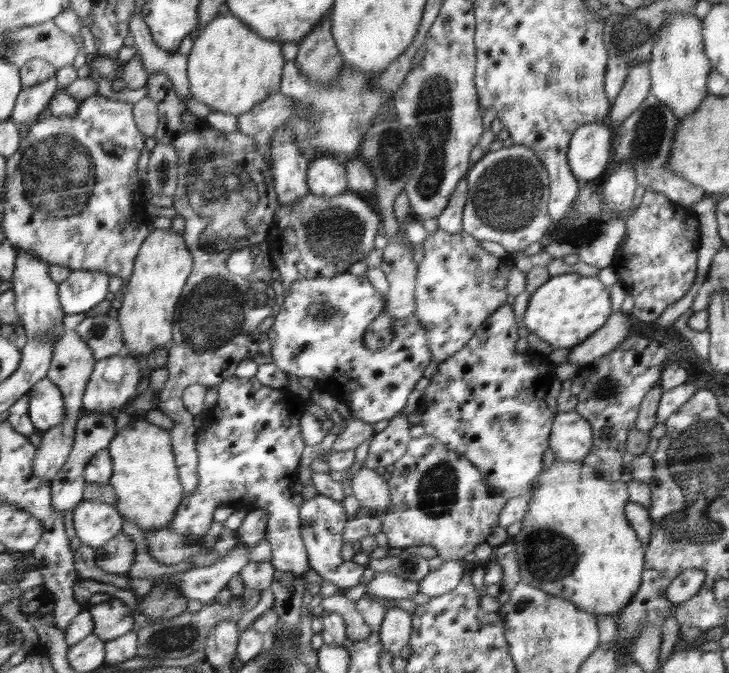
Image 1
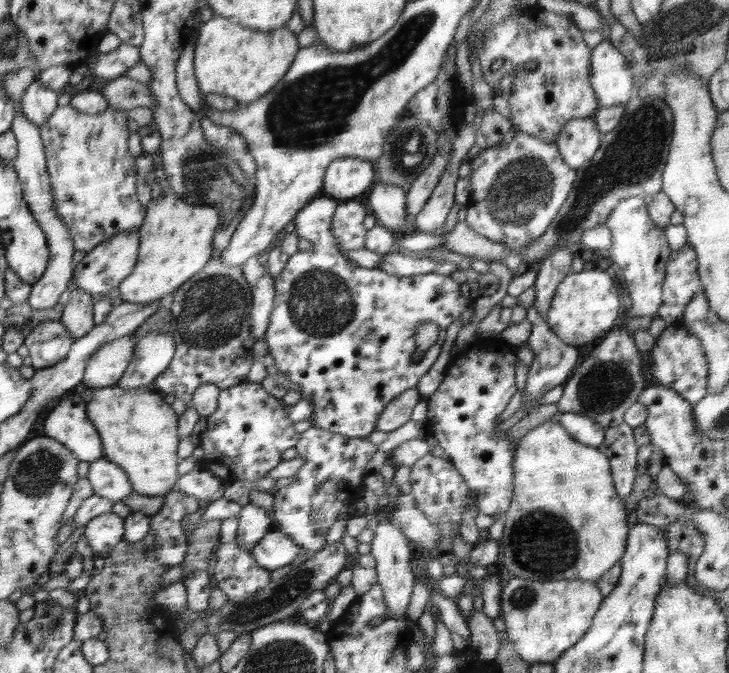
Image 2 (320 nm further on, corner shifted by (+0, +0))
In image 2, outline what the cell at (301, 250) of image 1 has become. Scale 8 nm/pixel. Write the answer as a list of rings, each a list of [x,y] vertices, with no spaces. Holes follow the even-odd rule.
[[[352,199],[339,203],[335,210],[331,224],[332,238],[346,251],[358,250],[364,247],[366,228],[362,220],[366,218],[366,208],[358,201]]]

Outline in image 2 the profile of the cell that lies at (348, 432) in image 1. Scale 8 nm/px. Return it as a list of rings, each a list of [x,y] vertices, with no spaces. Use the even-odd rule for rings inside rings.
[[[410,388],[391,400],[376,421],[376,431],[392,432],[410,420],[414,406],[422,399],[418,389]]]

